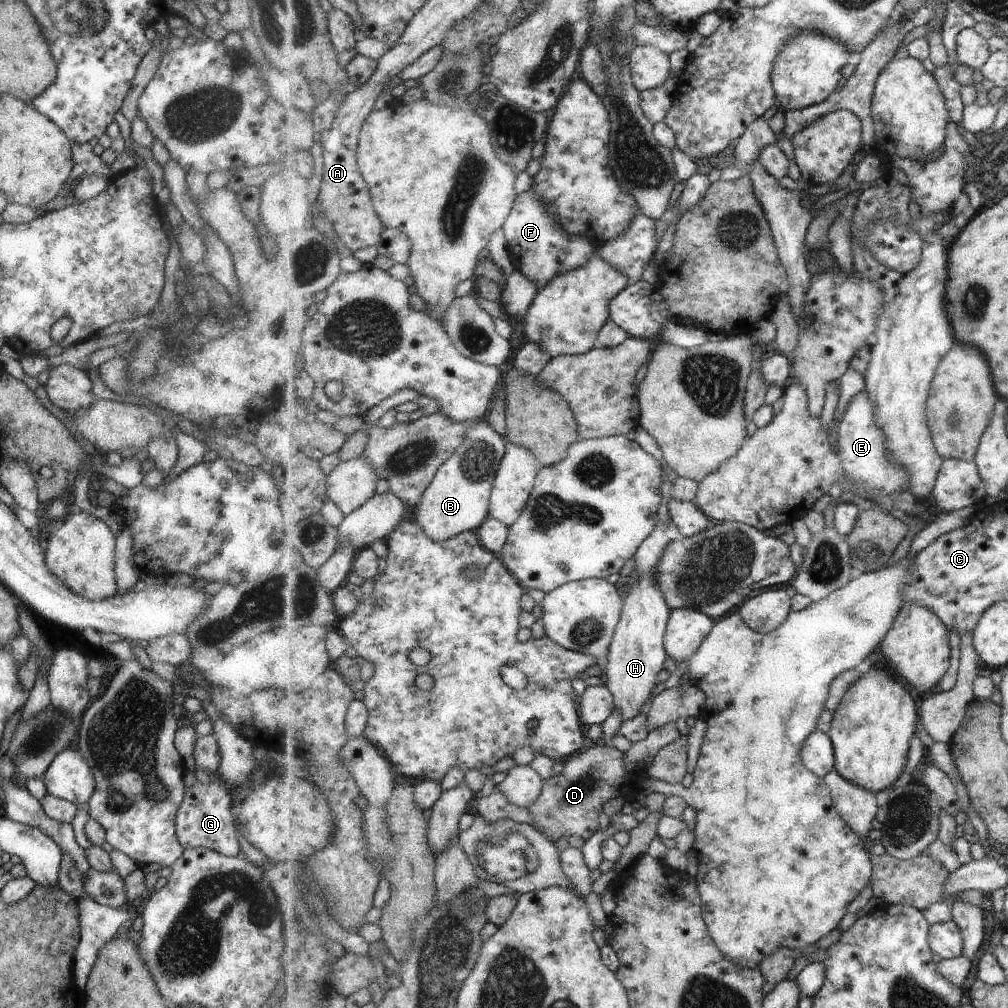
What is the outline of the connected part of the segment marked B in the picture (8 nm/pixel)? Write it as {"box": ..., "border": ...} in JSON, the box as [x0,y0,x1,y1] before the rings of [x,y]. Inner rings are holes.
{"box":[414,420,507,542],"border":[[[486,420],[468,430],[466,441],[447,462],[427,487],[414,512],[425,534],[435,542],[446,541],[464,532],[476,532],[490,516],[490,496],[498,470],[506,451],[507,439],[502,438]]]}

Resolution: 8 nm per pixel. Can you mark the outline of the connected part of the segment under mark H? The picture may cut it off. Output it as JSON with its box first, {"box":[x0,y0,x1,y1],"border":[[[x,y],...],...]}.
{"box":[606,523,673,720],"border":[[[657,523],[651,536],[645,540],[635,559],[635,570],[631,576],[621,580],[625,585],[630,586],[628,595],[623,599],[622,615],[616,628],[614,639],[610,646],[610,659],[606,668],[606,686],[614,693],[616,708],[620,709],[624,720],[633,720],[635,716],[644,713],[653,698],[653,690],[659,680],[659,672],[666,666],[668,654],[664,644],[666,630],[670,622],[670,606],[667,604],[665,593],[662,592],[662,585],[658,584],[658,568],[661,566],[663,551],[673,543],[669,538],[669,526]]]}

